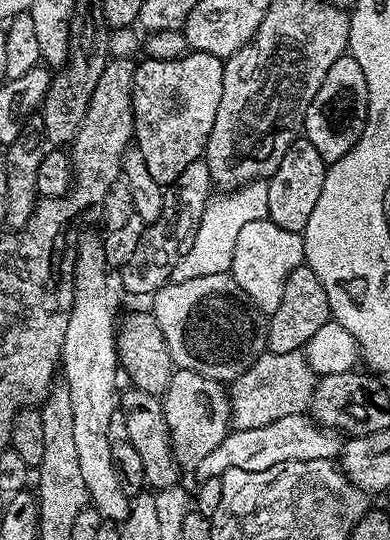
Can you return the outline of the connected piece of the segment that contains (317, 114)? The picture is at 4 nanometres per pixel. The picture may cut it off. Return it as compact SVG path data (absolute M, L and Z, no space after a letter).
M345 55L334 63L334 67L330 67L330 71L326 71L326 79L322 79L322 87L318 87L318 95L314 95L314 99L304 116L303 136L307 137L310 143L314 143L318 155L322 155L322 159L326 163L331 163L342 159L342 155L346 155L346 151L350 151L354 147L354 143L358 143L358 139L363 137L367 118L368 88L366 87L366 75L362 75L362 67L358 67L354 58Z

